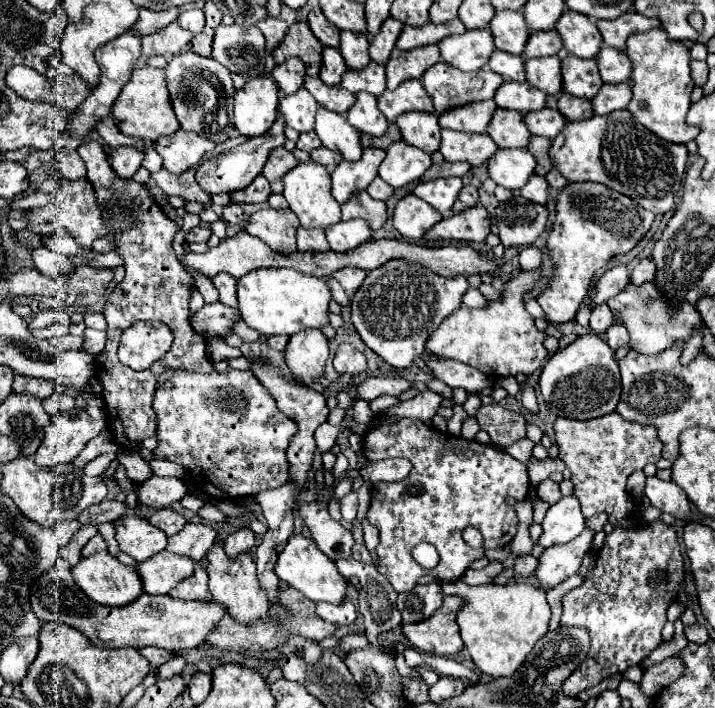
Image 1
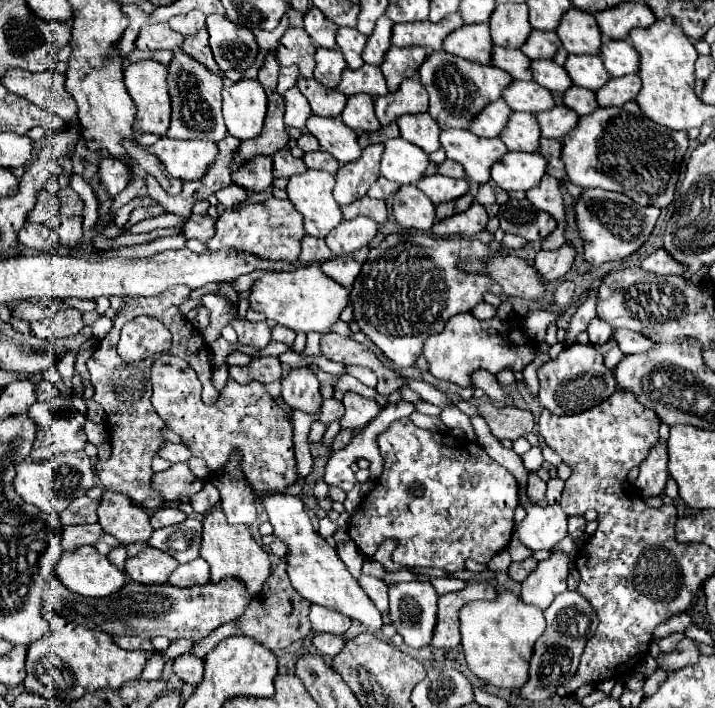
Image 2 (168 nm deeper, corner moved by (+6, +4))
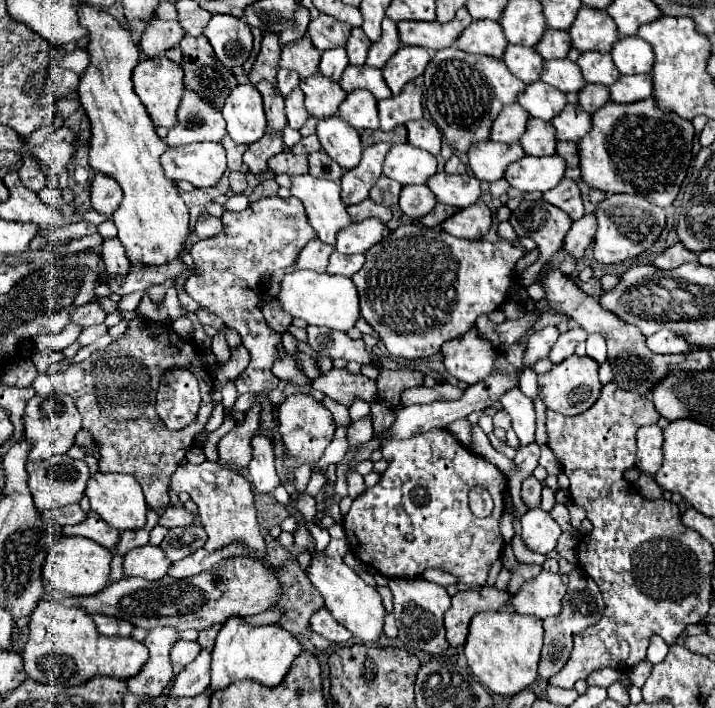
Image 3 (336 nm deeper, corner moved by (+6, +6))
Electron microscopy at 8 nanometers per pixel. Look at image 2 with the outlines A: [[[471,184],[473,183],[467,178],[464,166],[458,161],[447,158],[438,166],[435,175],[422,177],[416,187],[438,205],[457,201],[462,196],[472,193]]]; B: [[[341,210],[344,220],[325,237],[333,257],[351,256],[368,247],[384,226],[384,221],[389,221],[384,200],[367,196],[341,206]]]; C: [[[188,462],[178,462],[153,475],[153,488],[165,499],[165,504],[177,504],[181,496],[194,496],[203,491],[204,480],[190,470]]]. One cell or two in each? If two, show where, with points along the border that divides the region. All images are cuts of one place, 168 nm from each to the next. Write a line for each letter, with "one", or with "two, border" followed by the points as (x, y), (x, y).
A: two, border (437, 173), (454, 178), (466, 178)
B: two, border (344, 220), (364, 215), (369, 216), (380, 226)
C: one

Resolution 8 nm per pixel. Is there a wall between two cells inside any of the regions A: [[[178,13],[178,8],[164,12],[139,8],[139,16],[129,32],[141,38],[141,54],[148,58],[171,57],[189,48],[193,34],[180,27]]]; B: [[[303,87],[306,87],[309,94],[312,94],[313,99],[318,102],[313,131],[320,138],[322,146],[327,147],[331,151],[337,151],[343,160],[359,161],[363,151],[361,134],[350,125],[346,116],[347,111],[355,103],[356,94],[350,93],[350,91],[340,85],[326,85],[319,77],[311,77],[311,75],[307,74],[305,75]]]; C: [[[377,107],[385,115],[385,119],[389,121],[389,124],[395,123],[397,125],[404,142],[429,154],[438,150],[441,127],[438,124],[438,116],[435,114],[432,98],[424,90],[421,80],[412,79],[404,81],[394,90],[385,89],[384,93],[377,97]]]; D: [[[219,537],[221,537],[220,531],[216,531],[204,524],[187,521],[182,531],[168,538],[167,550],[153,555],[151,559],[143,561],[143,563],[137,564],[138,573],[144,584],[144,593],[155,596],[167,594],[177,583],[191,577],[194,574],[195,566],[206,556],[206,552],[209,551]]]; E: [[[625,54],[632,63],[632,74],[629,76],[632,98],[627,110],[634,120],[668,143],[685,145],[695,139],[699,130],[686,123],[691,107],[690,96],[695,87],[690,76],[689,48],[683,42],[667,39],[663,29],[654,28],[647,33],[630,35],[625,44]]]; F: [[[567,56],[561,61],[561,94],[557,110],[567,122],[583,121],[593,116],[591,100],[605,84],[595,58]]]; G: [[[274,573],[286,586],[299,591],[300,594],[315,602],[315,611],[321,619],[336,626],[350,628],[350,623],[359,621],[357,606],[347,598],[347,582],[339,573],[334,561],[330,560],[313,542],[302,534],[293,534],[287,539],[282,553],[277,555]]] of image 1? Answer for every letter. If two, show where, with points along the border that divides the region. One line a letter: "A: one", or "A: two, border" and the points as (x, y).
A: two, border (176, 20), (158, 30), (141, 38)
B: two, border (318, 106), (325, 106), (330, 110), (345, 115)
C: two, border (434, 113), (416, 110), (403, 112), (395, 122)
D: two, border (166, 550), (187, 555), (197, 563)
E: one
F: two, border (561, 92), (567, 92), (570, 95), (590, 100)
G: two, border (346, 598), (337, 604), (324, 601), (316, 603)

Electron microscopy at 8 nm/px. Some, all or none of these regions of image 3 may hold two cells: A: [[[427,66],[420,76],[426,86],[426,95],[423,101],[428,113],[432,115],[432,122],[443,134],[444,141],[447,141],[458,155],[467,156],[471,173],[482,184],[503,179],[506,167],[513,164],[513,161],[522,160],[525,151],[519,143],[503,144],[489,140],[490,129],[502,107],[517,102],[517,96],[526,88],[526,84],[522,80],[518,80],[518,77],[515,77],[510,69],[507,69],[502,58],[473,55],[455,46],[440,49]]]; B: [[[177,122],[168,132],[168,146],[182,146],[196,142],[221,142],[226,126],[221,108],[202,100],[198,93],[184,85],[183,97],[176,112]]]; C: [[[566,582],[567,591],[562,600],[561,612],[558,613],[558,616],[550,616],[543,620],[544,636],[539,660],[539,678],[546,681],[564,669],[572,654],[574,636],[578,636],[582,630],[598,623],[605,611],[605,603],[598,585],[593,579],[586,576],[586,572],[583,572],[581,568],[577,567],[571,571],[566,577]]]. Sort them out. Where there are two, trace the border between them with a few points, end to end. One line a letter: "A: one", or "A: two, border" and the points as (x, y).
A: two, border (488, 140), (473, 143), (467, 149), (466, 154)
B: one
C: one

